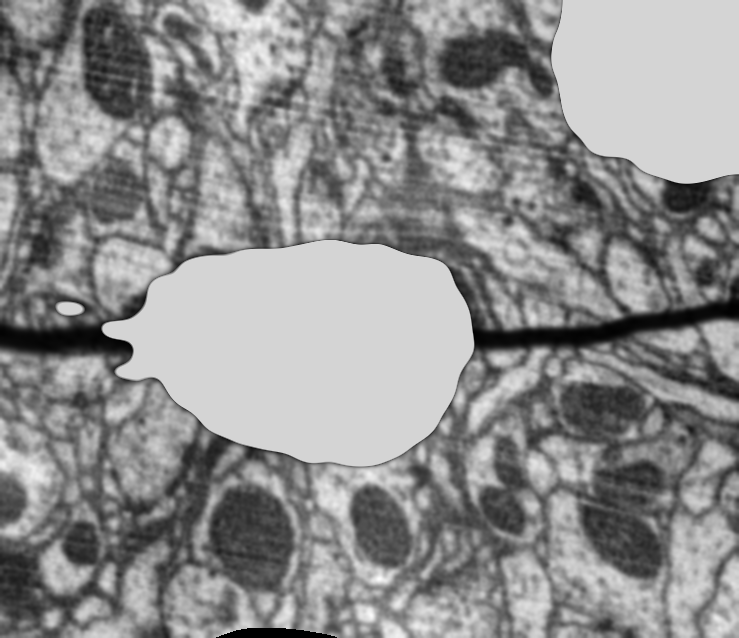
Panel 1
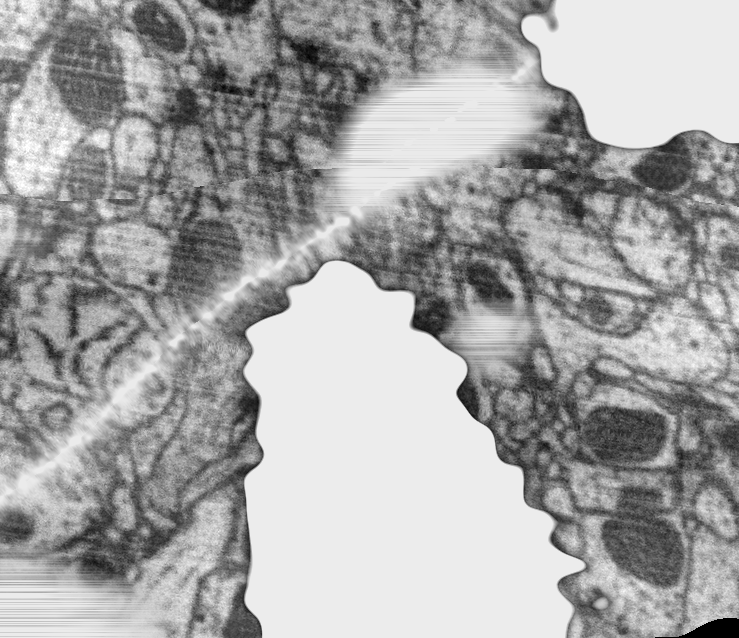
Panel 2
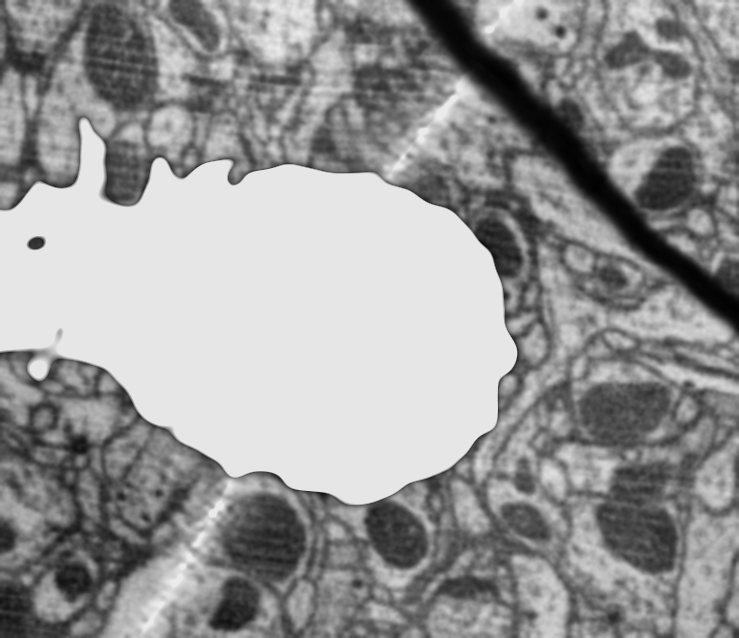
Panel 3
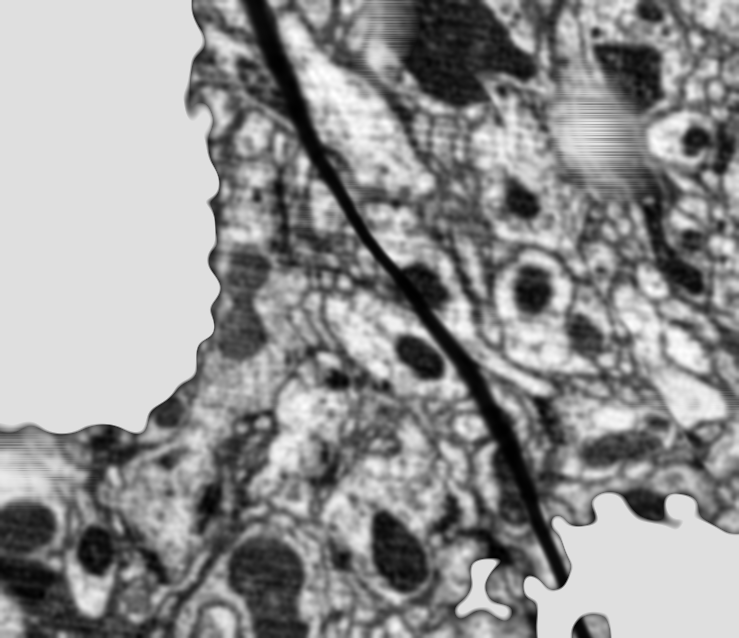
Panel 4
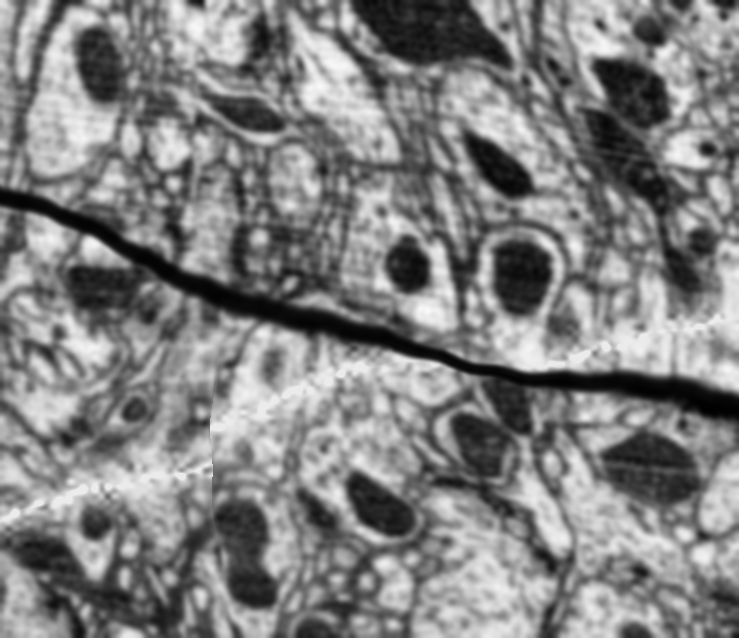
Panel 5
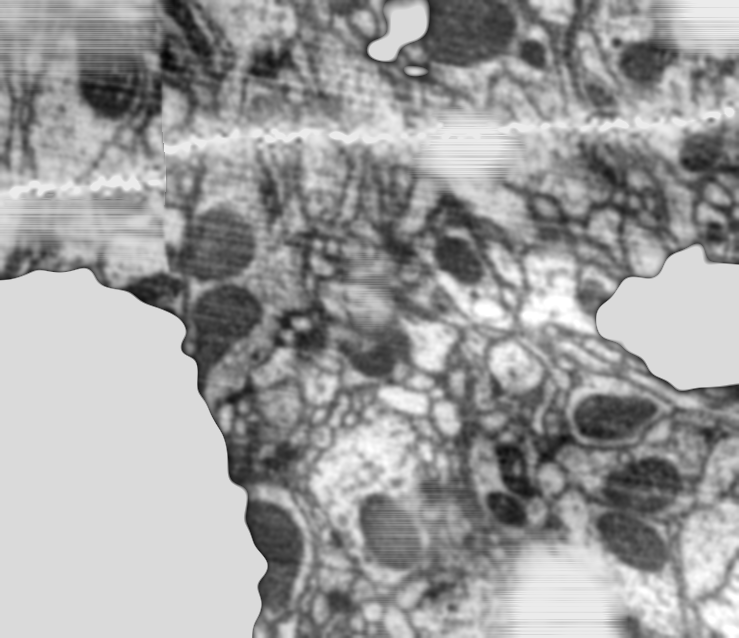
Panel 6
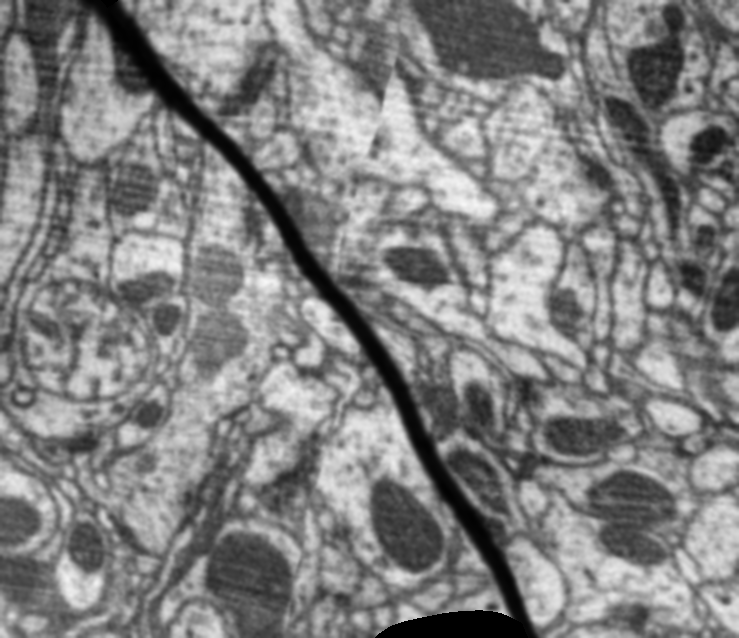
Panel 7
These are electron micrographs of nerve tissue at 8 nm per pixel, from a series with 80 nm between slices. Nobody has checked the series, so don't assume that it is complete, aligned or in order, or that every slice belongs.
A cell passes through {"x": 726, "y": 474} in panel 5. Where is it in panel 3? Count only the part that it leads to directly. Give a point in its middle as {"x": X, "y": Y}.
{"x": 712, "y": 542}

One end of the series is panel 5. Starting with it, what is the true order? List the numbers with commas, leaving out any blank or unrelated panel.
5, 4, 7, 6, 1, 3, 2

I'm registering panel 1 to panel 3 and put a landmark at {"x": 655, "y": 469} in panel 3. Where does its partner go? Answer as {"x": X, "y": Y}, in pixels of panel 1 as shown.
{"x": 633, "y": 475}

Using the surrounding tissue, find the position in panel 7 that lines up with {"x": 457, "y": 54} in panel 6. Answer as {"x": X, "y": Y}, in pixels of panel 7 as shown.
{"x": 481, "y": 64}

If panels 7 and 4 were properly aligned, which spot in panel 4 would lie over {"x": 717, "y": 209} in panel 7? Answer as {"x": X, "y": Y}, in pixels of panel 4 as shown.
{"x": 698, "y": 215}

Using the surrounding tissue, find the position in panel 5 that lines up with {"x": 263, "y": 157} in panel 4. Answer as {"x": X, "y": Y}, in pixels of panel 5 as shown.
{"x": 220, "y": 158}

